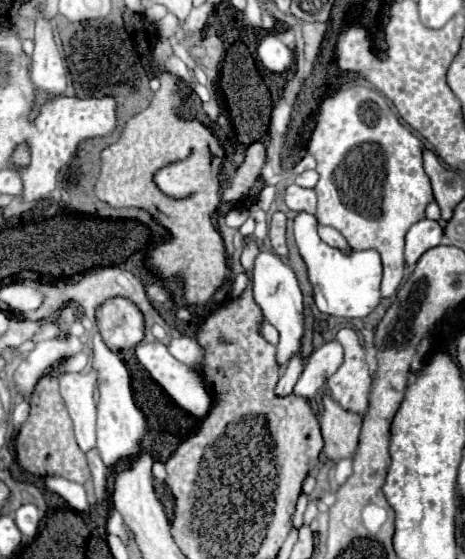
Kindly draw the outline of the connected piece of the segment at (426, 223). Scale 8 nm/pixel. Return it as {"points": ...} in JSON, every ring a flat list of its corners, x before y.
{"points":[[424,219,410,227,406,235,406,263,416,265,418,259,432,247,438,247,442,241,442,227,436,221]]}

